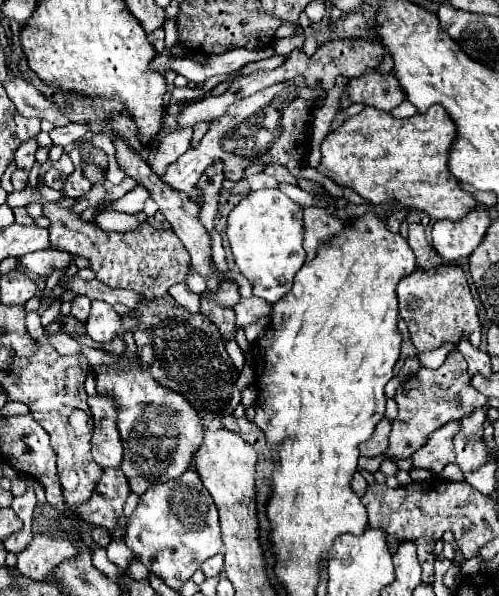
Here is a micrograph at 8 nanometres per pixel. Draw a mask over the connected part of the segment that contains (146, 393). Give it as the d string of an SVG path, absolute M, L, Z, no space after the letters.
M118 355L116 363L98 365L92 367L92 371L96 375L96 393L112 395L118 407L116 425L124 445L124 461L120 469L128 477L130 489L136 495L142 495L150 485L180 477L192 463L192 457L204 439L202 417L190 401L160 385L150 371L144 369L138 357L128 359L126 355Z

